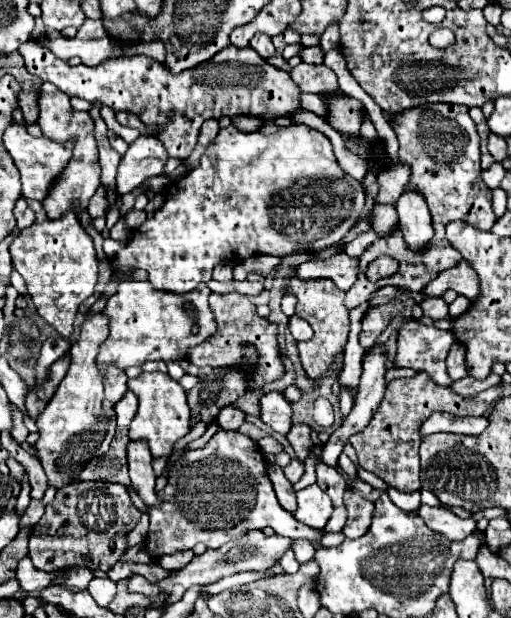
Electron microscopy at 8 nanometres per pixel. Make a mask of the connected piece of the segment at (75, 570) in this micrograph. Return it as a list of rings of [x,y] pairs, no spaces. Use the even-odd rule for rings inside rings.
[[[72,567],[70,569],[70,577],[66,579],[66,587],[70,587],[70,589],[74,589],[74,591],[78,591],[78,589],[86,589],[86,585],[88,585],[88,581],[92,579],[94,575],[92,575],[92,571],[88,569],[88,567]]]

